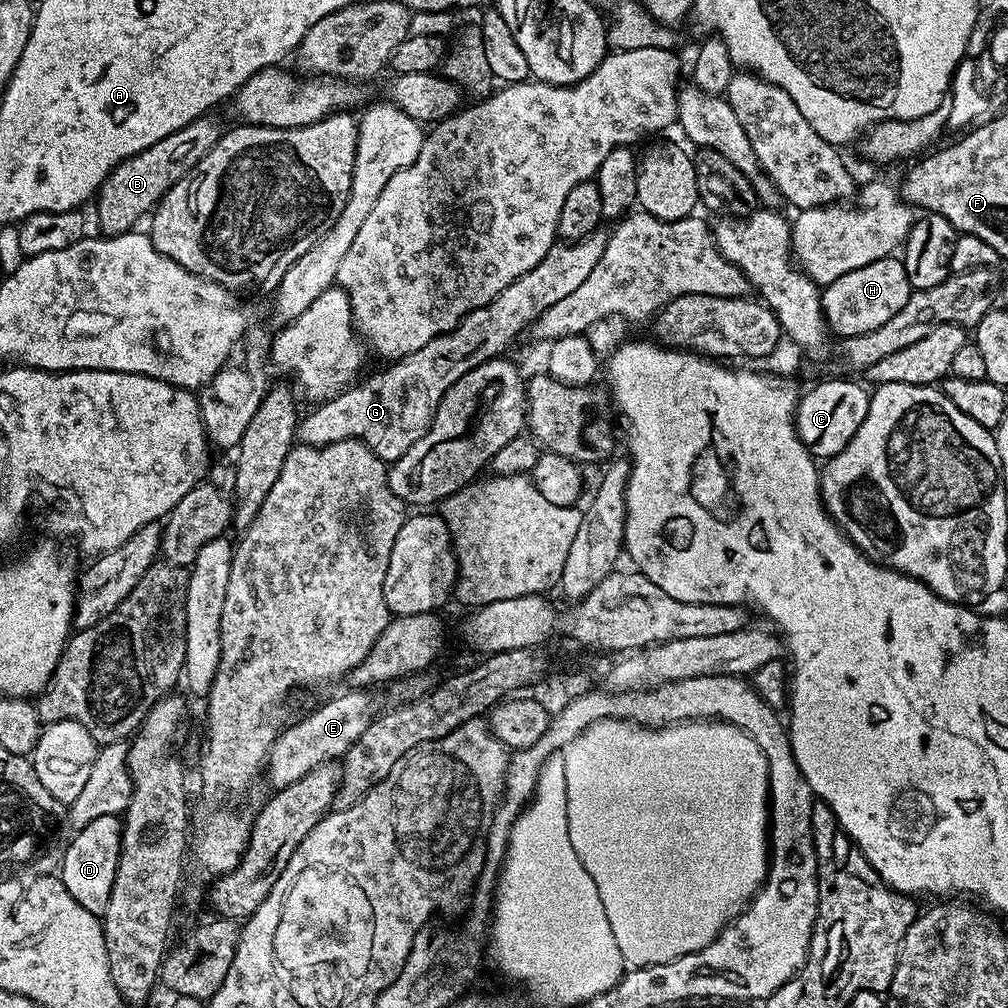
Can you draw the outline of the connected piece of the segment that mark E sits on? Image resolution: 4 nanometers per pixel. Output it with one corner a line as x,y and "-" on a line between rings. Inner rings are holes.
368,690
347,691
318,705
309,716
302,717
297,724
290,725
285,732
283,729
277,735
266,765
266,780
273,789
285,788
298,782
298,778
306,778
314,766
339,761
348,753
350,746
362,738
366,726
370,726
374,718
373,693

